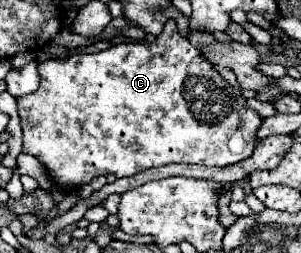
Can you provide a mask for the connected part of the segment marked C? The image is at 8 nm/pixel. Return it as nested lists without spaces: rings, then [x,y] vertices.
[[[174,19],[164,23],[162,33],[152,43],[128,41],[96,53],[52,59],[40,63],[40,77],[38,91],[16,99],[24,133],[24,153],[38,157],[60,187],[84,185],[108,173],[132,177],[144,169],[168,163],[226,167],[254,153],[258,129],[264,121],[246,105],[240,87],[230,87],[208,59],[202,57],[200,49],[180,35]]]

